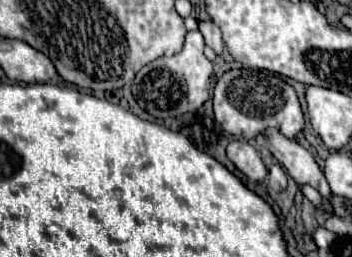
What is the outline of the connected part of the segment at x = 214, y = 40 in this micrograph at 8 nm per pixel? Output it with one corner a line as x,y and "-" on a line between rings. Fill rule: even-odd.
199,21
199,31
205,37
205,45
209,45
217,55
221,55
223,51
223,39
221,39
221,31
215,23
211,21

